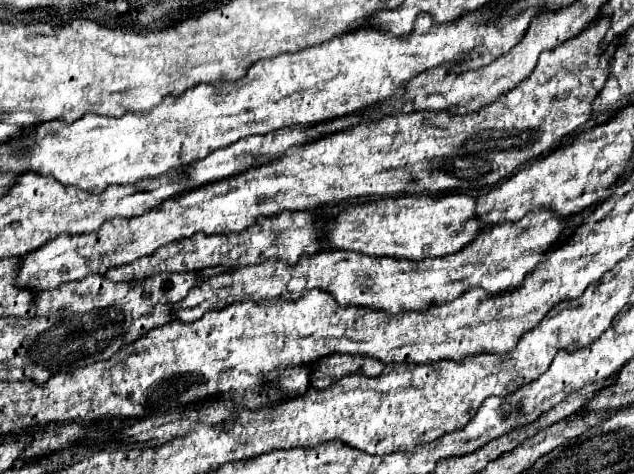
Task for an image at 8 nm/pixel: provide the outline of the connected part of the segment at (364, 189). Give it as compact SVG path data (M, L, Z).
M603 16L595 22L589 24L587 30L583 30L577 38L571 38L569 42L561 44L559 48L553 48L553 50L545 50L541 56L539 56L539 64L535 66L533 74L523 80L519 86L515 86L513 90L509 90L507 94L501 94L495 102L491 102L489 106L483 106L481 110L475 110L473 114L425 114L425 112L413 112L413 114L397 114L397 116L387 116L383 120L377 120L377 122L371 122L371 124L361 124L361 126L355 126L351 130L345 130L345 132L337 132L337 134L331 134L323 140L317 140L313 144L307 144L307 146L299 146L299 148L289 148L287 154L283 158L277 158L277 160L271 160L263 166L257 166L257 168L251 168L247 170L245 174L239 174L235 178L225 178L225 180L217 180L213 184L207 184L203 188L197 188L197 190L191 190L179 198L171 198L167 202L163 202L161 208L157 210L151 210L151 212L145 212L141 216L133 216L133 218L113 218L109 222L105 222L97 232L93 234L75 234L73 238L69 238L69 234L61 234L57 236L55 240L49 240L45 242L39 250L27 254L23 258L23 264L21 264L21 270L17 274L17 286L29 286L33 290L53 290L57 288L61 282L69 282L69 280L81 280L85 278L85 274L105 274L105 270L109 268L117 268L117 266L123 266L123 264L129 264L129 262L135 262L137 258L143 258L143 256L149 256L153 254L153 250L157 250L159 246L163 244L169 244L169 242L175 242L177 238L189 238L197 232L203 232L203 234L233 234L233 232L241 232L249 226L255 224L255 220L259 216L273 216L273 214L279 214L279 212L285 212L285 210L315 210L323 204L329 204L329 202L335 202L335 200L349 200L349 198L359 198L359 196L399 196L399 194L421 194L421 192L449 192L449 190L463 190L463 188L485 188L485 186L493 186L497 184L499 180L511 176L521 164L529 162L529 160L535 160L539 158L541 154L547 154L553 144L557 144L557 140L561 142L565 136L569 136L571 132L577 132L577 128L585 126L593 114L593 100L597 98L597 94L601 92L601 86L605 86L607 78L609 78L609 54L613 54L613 42L617 42L615 38L601 46L605 34L607 34L607 28L609 28L609 16Z

